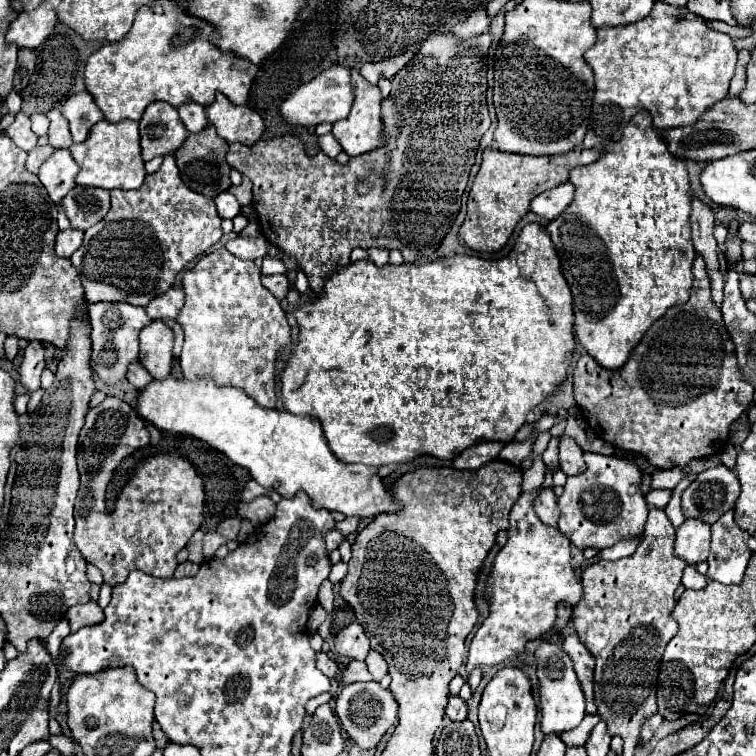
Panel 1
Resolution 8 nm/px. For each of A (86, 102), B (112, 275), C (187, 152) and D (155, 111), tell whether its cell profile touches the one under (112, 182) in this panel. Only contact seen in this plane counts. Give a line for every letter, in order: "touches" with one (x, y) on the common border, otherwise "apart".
A: touches (88, 132)
B: touches (130, 189)
C: apart
D: touches (139, 141)

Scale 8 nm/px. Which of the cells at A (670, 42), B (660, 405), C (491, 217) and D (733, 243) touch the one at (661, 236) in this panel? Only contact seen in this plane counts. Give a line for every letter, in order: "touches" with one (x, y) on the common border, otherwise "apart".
A: touches (628, 124)
B: touches (648, 328)
C: touches (584, 164)
D: apart

